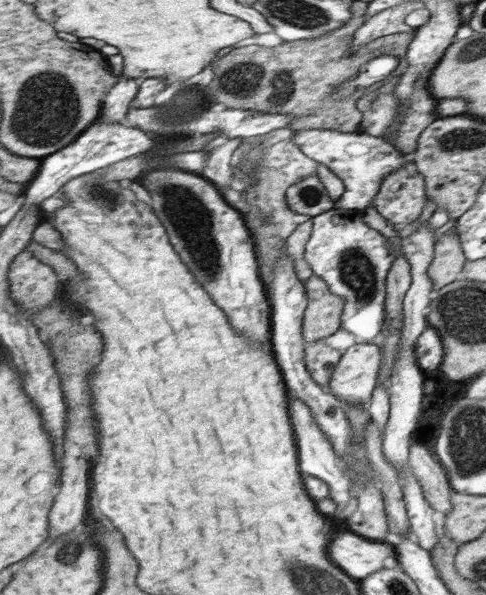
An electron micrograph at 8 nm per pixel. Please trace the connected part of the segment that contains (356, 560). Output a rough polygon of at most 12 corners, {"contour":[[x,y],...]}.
{"contour":[[351,532],[333,538],[332,558],[353,578],[398,558],[393,541]]}

